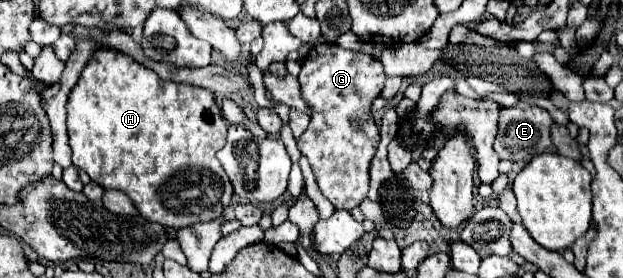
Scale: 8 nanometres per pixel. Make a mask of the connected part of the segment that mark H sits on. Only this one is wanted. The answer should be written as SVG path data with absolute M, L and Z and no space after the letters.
M101 47L91 55L91 59L87 61L87 65L83 67L83 71L79 75L77 85L69 93L69 99L67 99L67 129L69 129L69 143L71 143L71 149L73 149L73 165L77 169L83 169L91 177L91 181L101 185L103 189L119 189L119 191L123 191L135 203L139 213L151 223L159 223L159 225L175 227L175 229L191 227L195 223L217 219L231 203L231 197L233 197L231 183L229 183L223 167L219 165L219 161L215 157L215 153L225 145L227 121L225 121L225 117L221 113L221 107L219 107L215 95L211 91L207 91L207 89L165 81L155 71L143 67L141 63L135 63L129 55L123 55L121 51L111 51L111 49Z

